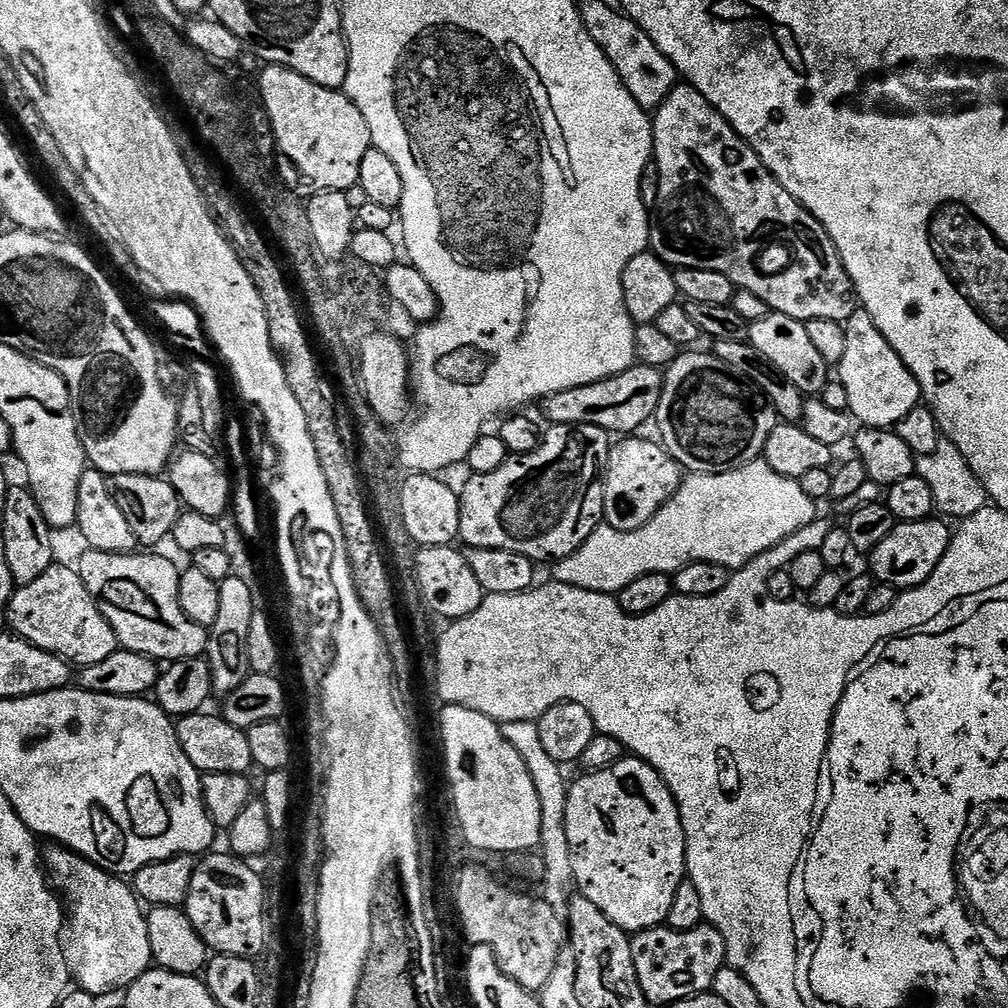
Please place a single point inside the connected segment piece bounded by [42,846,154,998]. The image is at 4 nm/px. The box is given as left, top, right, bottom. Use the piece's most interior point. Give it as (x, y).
(111, 931)

